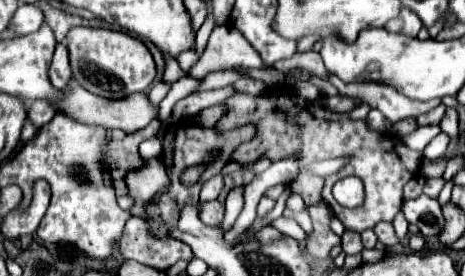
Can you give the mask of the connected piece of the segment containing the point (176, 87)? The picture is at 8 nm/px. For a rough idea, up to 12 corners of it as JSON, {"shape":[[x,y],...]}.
{"shape":[[181,77],[159,103],[161,119],[171,115],[177,101],[199,91],[201,79]]}

